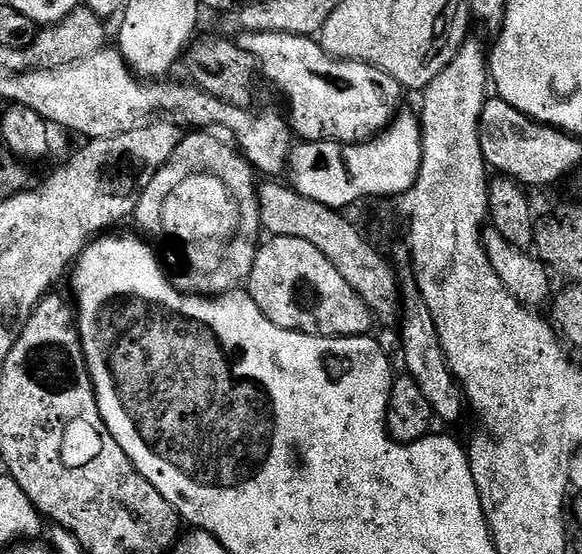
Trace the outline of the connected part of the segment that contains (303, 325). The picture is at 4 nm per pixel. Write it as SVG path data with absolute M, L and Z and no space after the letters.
M277 237L268 241L269 244L261 243L257 247L252 273L246 281L248 296L256 303L255 311L261 317L264 315L274 327L281 328L284 332L300 332L301 337L337 338L359 336L369 331L368 327L374 323L372 313L360 303L359 297L348 288L342 274L338 274L336 267L313 244L293 237Z

